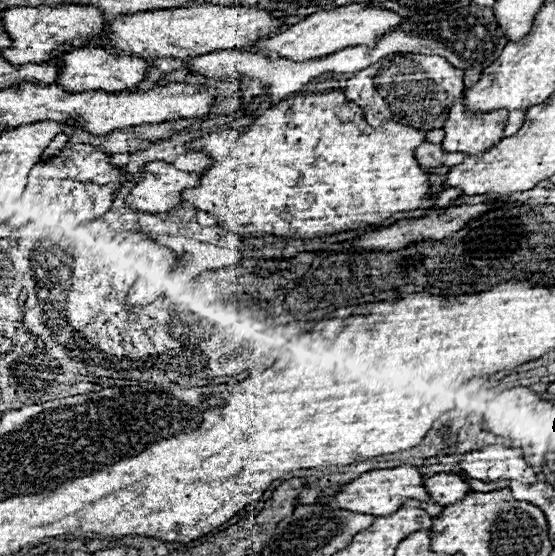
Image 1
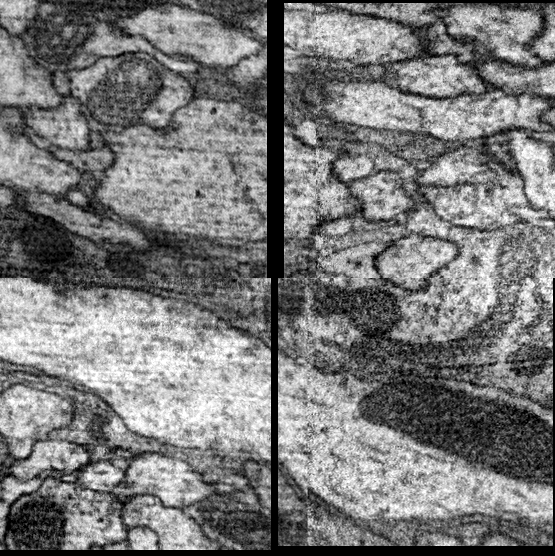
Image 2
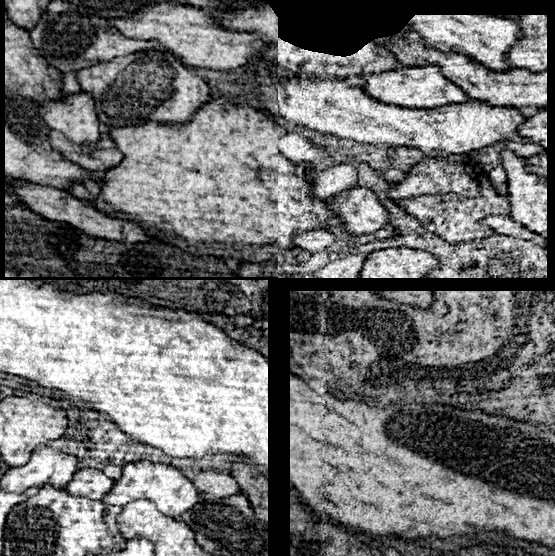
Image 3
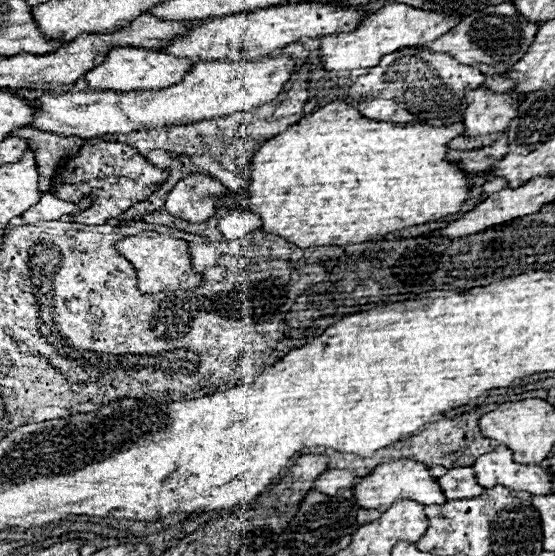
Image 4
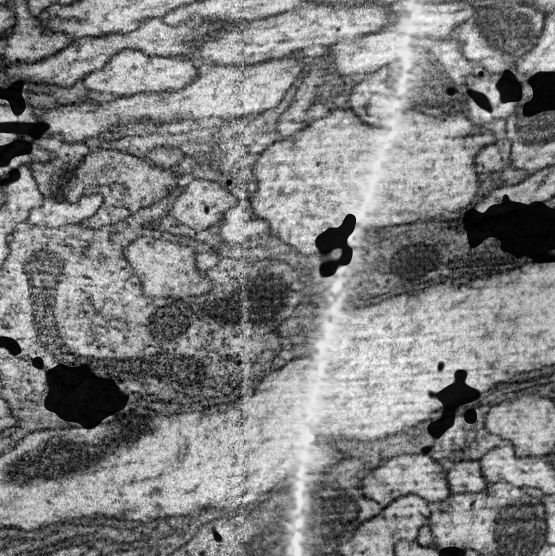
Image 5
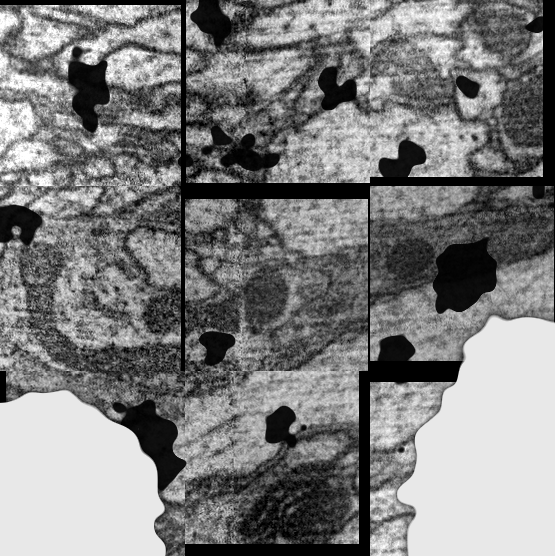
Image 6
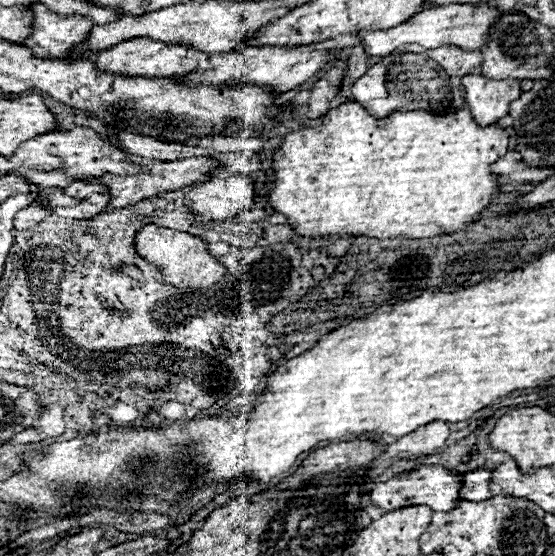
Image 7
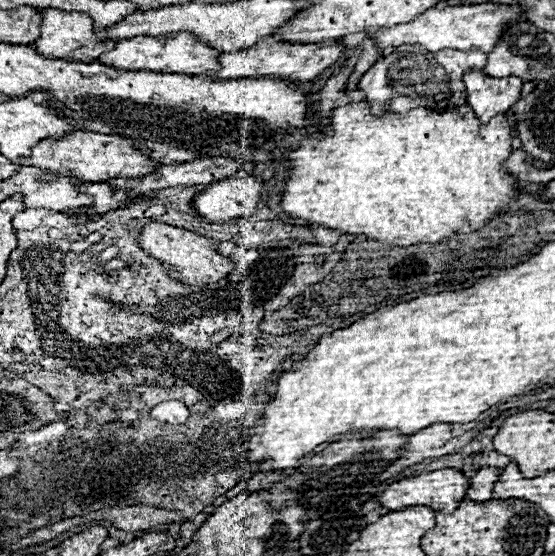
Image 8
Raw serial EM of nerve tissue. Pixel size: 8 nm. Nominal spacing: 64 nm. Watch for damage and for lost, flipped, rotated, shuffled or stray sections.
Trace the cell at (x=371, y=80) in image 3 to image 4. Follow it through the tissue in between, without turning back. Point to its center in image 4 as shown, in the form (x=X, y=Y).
(x=128, y=69)

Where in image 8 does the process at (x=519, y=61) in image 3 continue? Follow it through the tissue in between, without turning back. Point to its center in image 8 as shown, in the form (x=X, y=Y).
(x=69, y=36)

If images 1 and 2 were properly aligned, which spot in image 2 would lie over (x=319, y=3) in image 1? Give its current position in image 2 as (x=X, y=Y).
(x=216, y=6)

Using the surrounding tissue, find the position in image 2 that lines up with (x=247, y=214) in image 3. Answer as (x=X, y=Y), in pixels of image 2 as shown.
(x=232, y=215)

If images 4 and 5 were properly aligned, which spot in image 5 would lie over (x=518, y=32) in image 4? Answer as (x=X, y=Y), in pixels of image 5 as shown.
(x=519, y=25)

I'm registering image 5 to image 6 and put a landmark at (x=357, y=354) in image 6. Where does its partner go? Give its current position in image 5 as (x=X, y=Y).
(x=360, y=333)

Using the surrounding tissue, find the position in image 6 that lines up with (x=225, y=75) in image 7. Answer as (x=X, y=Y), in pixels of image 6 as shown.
(x=226, y=72)

